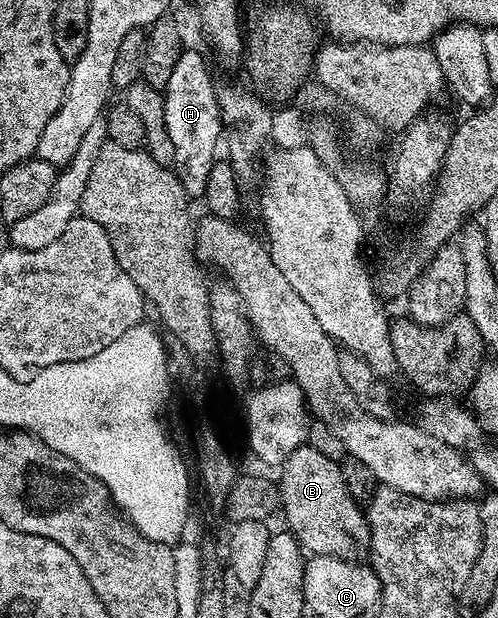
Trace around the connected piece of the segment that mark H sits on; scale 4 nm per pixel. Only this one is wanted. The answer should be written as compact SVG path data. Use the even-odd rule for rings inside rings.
M184 50L180 54L180 62L176 62L172 78L168 78L164 95L164 120L168 126L168 138L172 138L174 147L172 167L177 172L187 197L205 197L208 174L219 155L218 146L220 150L224 127L220 106L217 104L216 80L210 77L210 68L200 53Z

